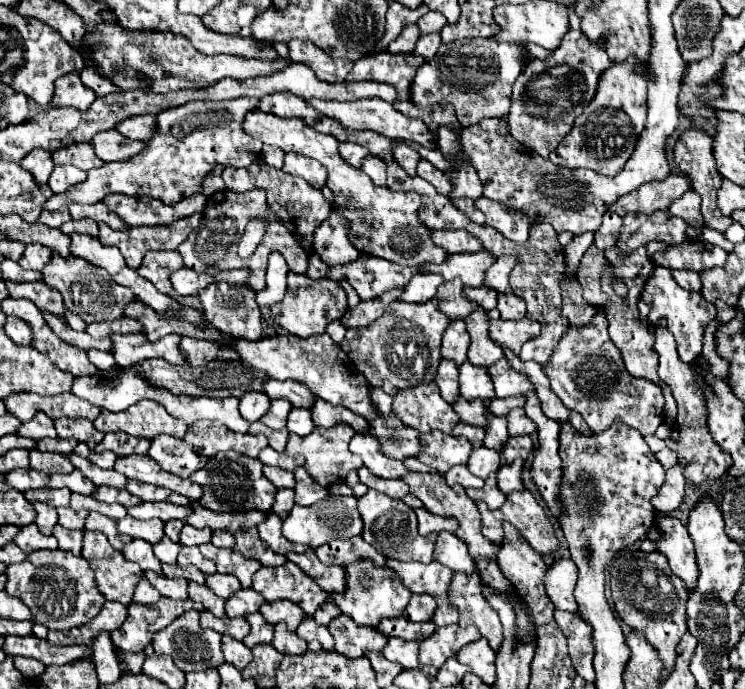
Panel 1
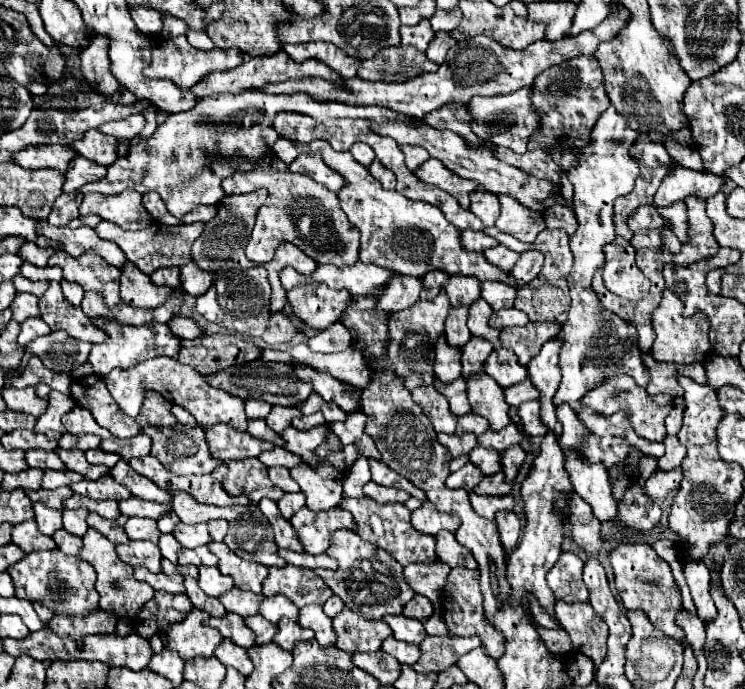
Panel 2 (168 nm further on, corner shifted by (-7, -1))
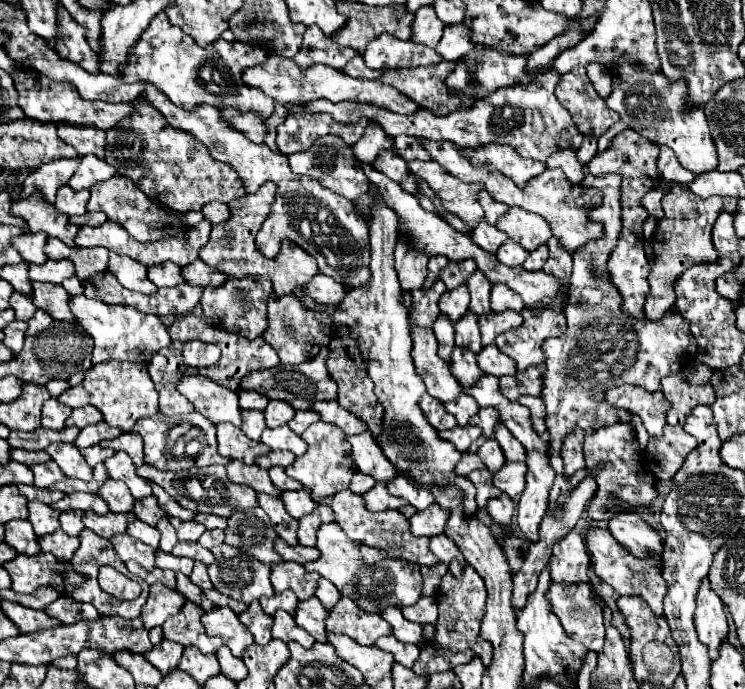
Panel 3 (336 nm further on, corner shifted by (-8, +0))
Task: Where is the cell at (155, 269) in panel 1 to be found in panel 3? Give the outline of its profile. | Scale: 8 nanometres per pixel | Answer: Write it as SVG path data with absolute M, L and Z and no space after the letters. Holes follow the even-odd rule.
M170 261L164 265L154 265L152 269L148 269L148 277L156 287L176 287L176 285L186 283L182 273L180 273L180 267L172 265Z

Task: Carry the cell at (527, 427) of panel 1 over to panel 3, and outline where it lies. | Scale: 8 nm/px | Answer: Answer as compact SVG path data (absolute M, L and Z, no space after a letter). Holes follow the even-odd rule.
M520 397L518 399L522 405L526 405L530 409L530 417L532 417L532 427L536 429L538 435L546 433L546 425L544 425L544 401L540 397Z

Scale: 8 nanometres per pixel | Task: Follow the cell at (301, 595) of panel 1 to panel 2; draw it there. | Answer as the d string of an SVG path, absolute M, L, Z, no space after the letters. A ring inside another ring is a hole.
M289 564L285 568L269 568L269 576L263 582L263 594L285 594L297 608L307 604L323 604L333 596L313 570Z

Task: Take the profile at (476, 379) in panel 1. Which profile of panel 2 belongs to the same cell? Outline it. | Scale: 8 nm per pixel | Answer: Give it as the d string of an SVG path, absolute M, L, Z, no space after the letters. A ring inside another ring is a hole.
M471 336L469 342L461 348L463 376L467 378L467 374L471 374L471 372L481 372L481 370L483 370L483 362L485 362L487 356L491 354L491 350L493 350L491 342L487 342L487 340L483 340L483 338Z

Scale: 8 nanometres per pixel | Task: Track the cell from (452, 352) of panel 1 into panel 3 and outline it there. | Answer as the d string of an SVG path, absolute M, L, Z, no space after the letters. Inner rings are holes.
M460 285L460 289L452 289L452 291L446 291L444 297L440 299L440 311L448 317L450 323L458 323L466 311L468 311L468 289L466 285Z

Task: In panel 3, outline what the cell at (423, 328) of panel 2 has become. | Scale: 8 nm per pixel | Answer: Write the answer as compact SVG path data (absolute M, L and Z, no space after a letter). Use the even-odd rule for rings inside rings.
M438 279L430 289L416 289L412 293L412 309L410 309L410 323L416 327L432 327L440 315L438 301L444 295L446 285Z

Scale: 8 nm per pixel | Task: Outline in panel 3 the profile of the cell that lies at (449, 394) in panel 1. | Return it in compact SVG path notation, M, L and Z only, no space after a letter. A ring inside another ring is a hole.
M440 315L436 319L436 325L432 327L432 331L434 331L436 339L438 339L438 355L446 363L450 363L450 355L452 355L452 351L456 347L454 345L454 325L444 315Z

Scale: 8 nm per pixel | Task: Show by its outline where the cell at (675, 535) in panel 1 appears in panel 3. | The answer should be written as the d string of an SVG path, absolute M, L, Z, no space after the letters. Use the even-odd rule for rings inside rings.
M708 577L702 579L698 595L696 595L696 631L698 639L708 645L710 659L718 657L718 647L728 635L726 615L722 611L720 597L712 591Z

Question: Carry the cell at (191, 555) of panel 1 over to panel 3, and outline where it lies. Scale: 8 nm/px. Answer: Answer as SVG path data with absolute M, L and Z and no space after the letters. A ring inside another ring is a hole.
M176 543L172 549L172 555L188 557L188 559L200 561L204 565L212 565L216 561L216 557L208 549L204 549L200 543Z

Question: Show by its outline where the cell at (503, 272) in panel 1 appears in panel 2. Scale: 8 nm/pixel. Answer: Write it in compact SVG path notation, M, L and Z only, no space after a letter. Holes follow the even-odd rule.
M529 250L529 252L523 252L519 262L515 264L515 268L511 270L511 276L519 282L519 286L531 282L533 278L539 276L541 272L541 266L543 266L543 254L539 254L537 250Z

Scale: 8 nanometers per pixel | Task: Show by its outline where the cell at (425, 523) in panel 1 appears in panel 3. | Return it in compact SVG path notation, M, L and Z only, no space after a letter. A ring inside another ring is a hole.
M432 503L428 509L424 511L416 511L410 517L410 525L412 525L412 535L426 535L426 537L434 537L438 533L444 533L446 523L448 523L450 513L446 509L442 509L438 503Z

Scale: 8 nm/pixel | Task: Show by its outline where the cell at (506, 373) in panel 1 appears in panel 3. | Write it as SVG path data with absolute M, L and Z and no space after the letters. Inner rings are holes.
M494 343L484 347L482 353L478 353L476 357L480 369L484 369L484 373L488 375L494 375L494 377L504 377L504 375L516 375L518 369L516 369L516 363L504 355Z

